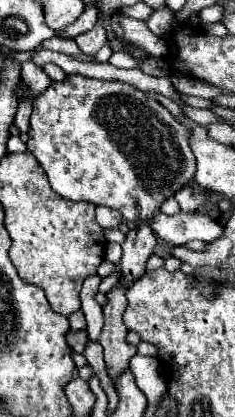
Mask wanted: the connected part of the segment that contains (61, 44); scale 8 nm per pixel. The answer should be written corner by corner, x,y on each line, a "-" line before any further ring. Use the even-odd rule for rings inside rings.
53,37
43,41
41,47
52,51
66,53
82,62
95,62
93,56
83,54
74,39
64,39
60,37

